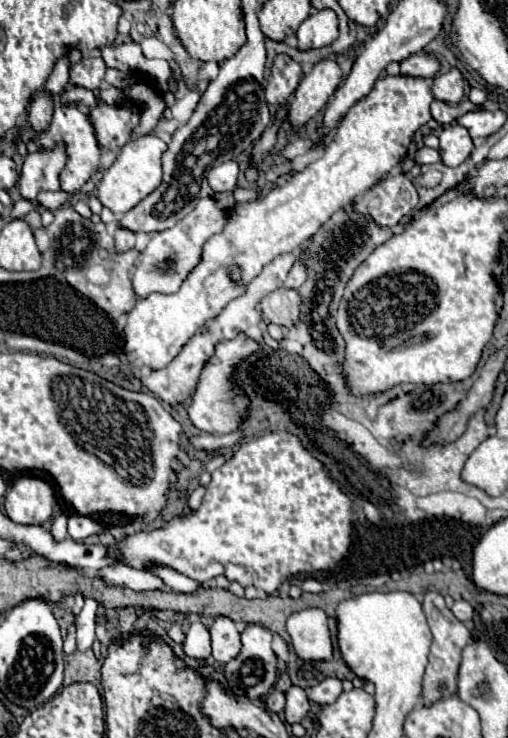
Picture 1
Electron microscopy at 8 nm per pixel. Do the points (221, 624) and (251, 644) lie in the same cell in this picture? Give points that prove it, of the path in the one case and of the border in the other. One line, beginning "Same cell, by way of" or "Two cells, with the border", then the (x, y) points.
Two cells, with the border (221, 667), (226, 662), (230, 662), (232, 658), (236, 658), (242, 649), (240, 624)

